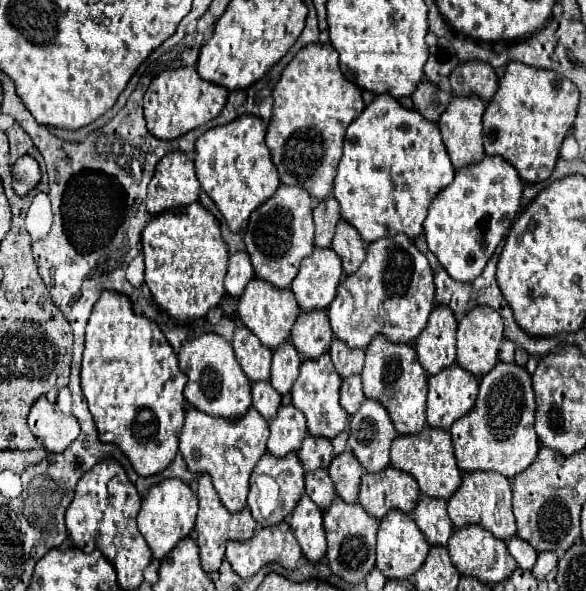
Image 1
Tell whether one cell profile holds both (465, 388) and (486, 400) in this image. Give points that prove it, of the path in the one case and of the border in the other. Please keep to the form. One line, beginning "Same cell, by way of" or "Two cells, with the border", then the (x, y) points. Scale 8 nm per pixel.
Two cells, with the border (449, 432), (453, 423), (467, 415), (475, 406), (479, 392), (479, 377)

